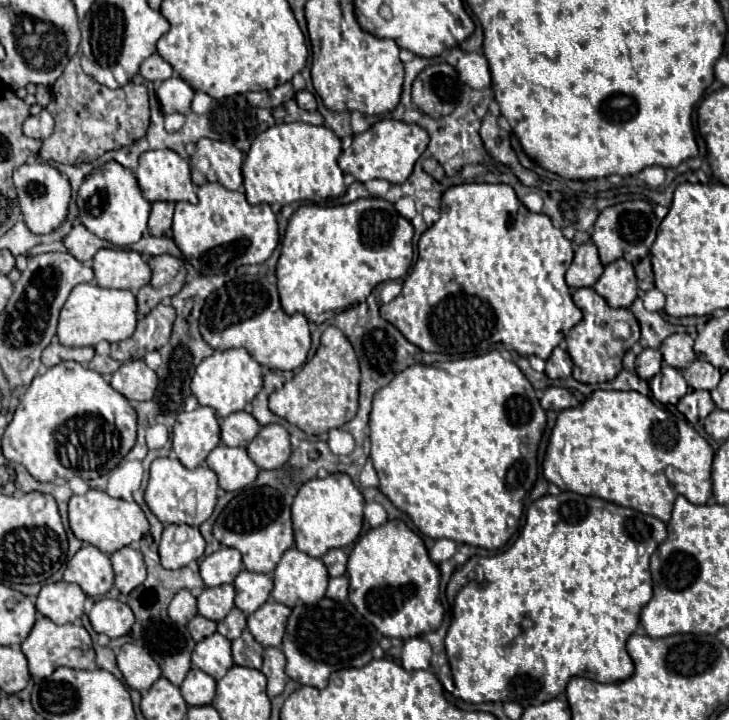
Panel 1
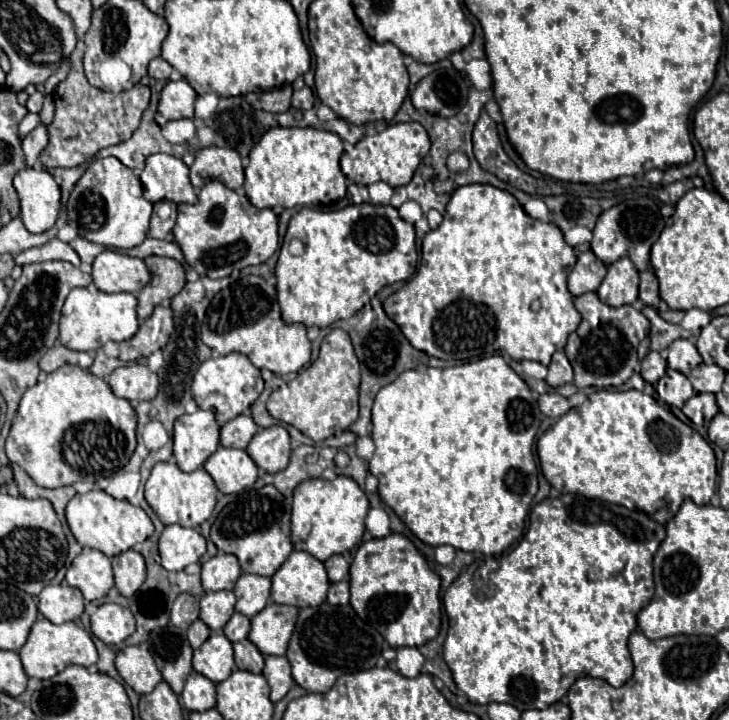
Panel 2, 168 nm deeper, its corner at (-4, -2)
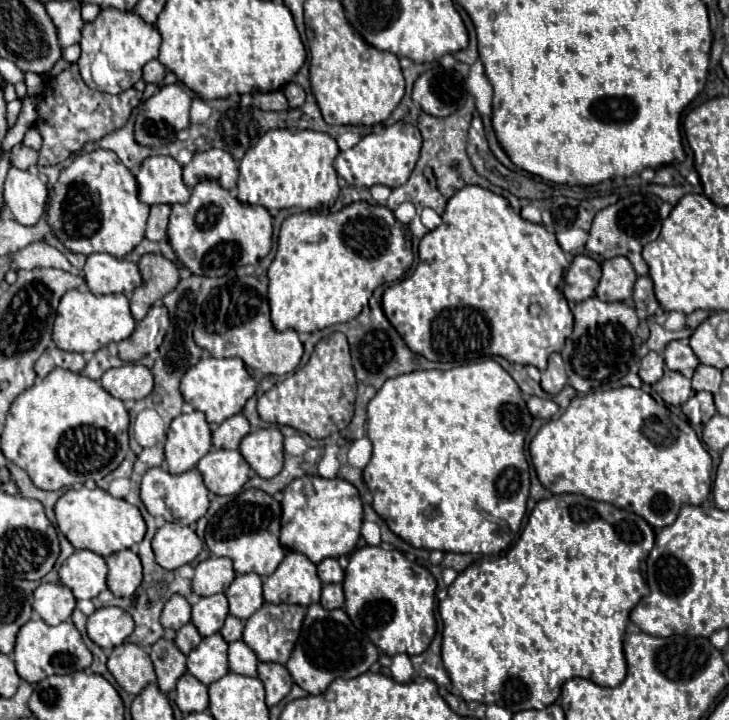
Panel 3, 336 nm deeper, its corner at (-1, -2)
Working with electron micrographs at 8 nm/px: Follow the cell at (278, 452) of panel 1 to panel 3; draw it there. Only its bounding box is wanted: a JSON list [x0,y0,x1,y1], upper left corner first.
[240,428,284,478]

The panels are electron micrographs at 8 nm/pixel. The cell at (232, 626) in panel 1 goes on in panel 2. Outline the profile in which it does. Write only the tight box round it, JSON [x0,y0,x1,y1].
[223,612,251,642]

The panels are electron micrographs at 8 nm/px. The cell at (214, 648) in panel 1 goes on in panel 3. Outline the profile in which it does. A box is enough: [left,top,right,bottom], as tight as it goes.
[188,634,228,686]

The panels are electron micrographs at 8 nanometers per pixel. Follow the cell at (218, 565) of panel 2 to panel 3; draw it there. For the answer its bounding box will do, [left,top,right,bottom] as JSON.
[192,556,236,596]

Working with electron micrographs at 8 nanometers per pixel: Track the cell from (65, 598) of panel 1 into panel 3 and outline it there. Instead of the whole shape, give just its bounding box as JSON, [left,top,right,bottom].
[32,584,76,626]

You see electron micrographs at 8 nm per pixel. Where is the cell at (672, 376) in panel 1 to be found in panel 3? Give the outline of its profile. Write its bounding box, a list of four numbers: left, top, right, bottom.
[654,370,694,406]

